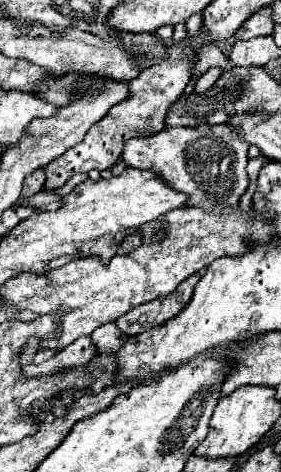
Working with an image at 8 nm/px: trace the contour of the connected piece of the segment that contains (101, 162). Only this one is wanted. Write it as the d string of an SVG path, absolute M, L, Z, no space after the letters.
M198 43L172 45L172 47L168 47L168 61L164 61L152 69L140 71L140 75L128 83L128 97L124 101L120 101L120 105L114 105L108 111L108 117L104 117L96 125L92 125L92 129L88 129L88 135L84 137L84 141L80 145L74 145L72 149L68 149L64 155L54 159L46 167L48 179L46 179L44 187L58 189L74 173L88 173L90 169L98 169L98 171L110 169L118 163L118 159L122 155L122 147L128 139L138 137L138 135L148 137L148 135L160 133L166 127L164 119L166 119L170 105L182 95L184 87L188 85L196 47L198 47Z

